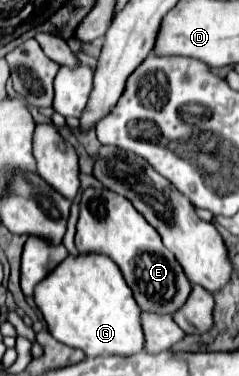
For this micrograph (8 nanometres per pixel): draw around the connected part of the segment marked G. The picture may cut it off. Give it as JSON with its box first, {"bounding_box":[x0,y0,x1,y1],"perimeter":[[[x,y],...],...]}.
{"bounding_box":[34,254,144,358],"perimeter":[[[102,254],[68,256],[44,282],[36,286],[34,300],[46,320],[50,334],[72,348],[80,348],[86,358],[96,356],[132,356],[144,352],[144,330],[140,322],[140,306],[132,298],[132,290],[124,286],[120,270]]]}

